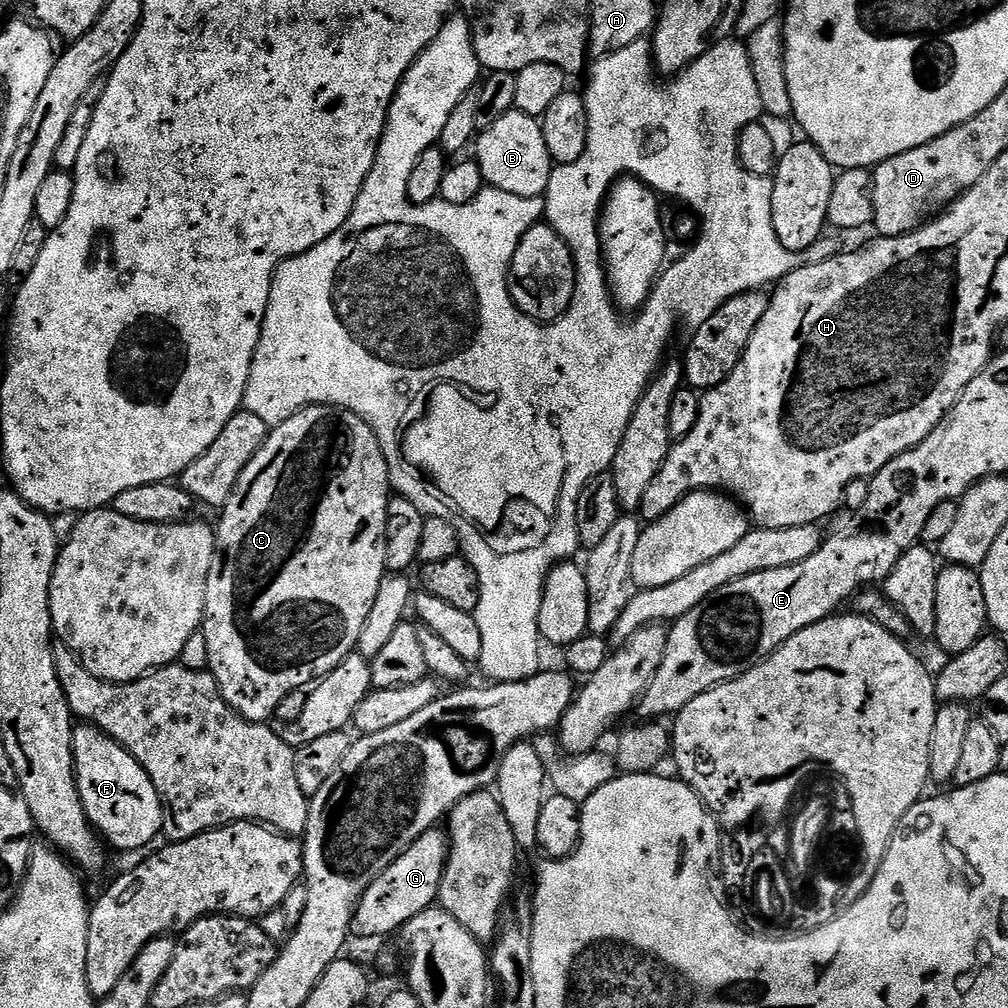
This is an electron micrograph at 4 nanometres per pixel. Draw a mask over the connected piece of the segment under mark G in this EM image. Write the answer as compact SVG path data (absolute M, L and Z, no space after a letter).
M434 827L426 834L422 834L410 845L400 857L393 862L388 869L378 877L362 894L360 904L356 907L356 913L352 919L351 931L360 936L388 936L391 932L399 933L404 925L410 922L422 910L433 907L437 903L440 894L442 874L448 865L448 834L447 831Z

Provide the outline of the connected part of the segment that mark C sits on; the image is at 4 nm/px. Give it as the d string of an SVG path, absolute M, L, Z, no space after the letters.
M314 404L311 408L304 408L298 414L286 418L286 422L275 425L269 431L266 442L260 447L258 454L254 454L250 466L242 470L238 486L234 486L234 494L230 494L230 498L219 513L220 525L217 523L214 528L216 557L212 563L206 590L202 631L206 638L206 647L210 650L207 671L211 672L212 677L218 682L224 701L235 712L247 720L271 721L271 716L279 710L280 703L291 692L304 687L307 689L313 682L320 681L326 674L330 674L330 670L334 670L334 666L338 666L347 656L357 651L362 626L366 626L366 618L370 618L370 608L378 598L378 588L386 575L389 499L388 460L384 457L382 446L374 430L370 430L370 426L362 422L362 418L358 418L348 409L331 408L328 404Z

